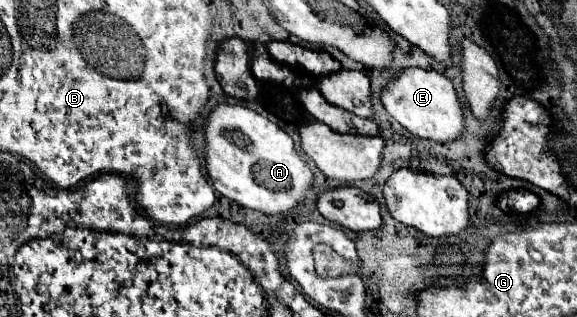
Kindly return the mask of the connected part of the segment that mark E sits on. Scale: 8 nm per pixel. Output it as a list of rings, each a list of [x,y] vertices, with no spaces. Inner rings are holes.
[[[420,67],[402,69],[394,79],[390,79],[382,87],[380,101],[384,109],[416,137],[446,143],[460,137],[464,131],[462,107],[454,91],[454,85],[448,77],[444,77],[438,71],[426,71]]]

